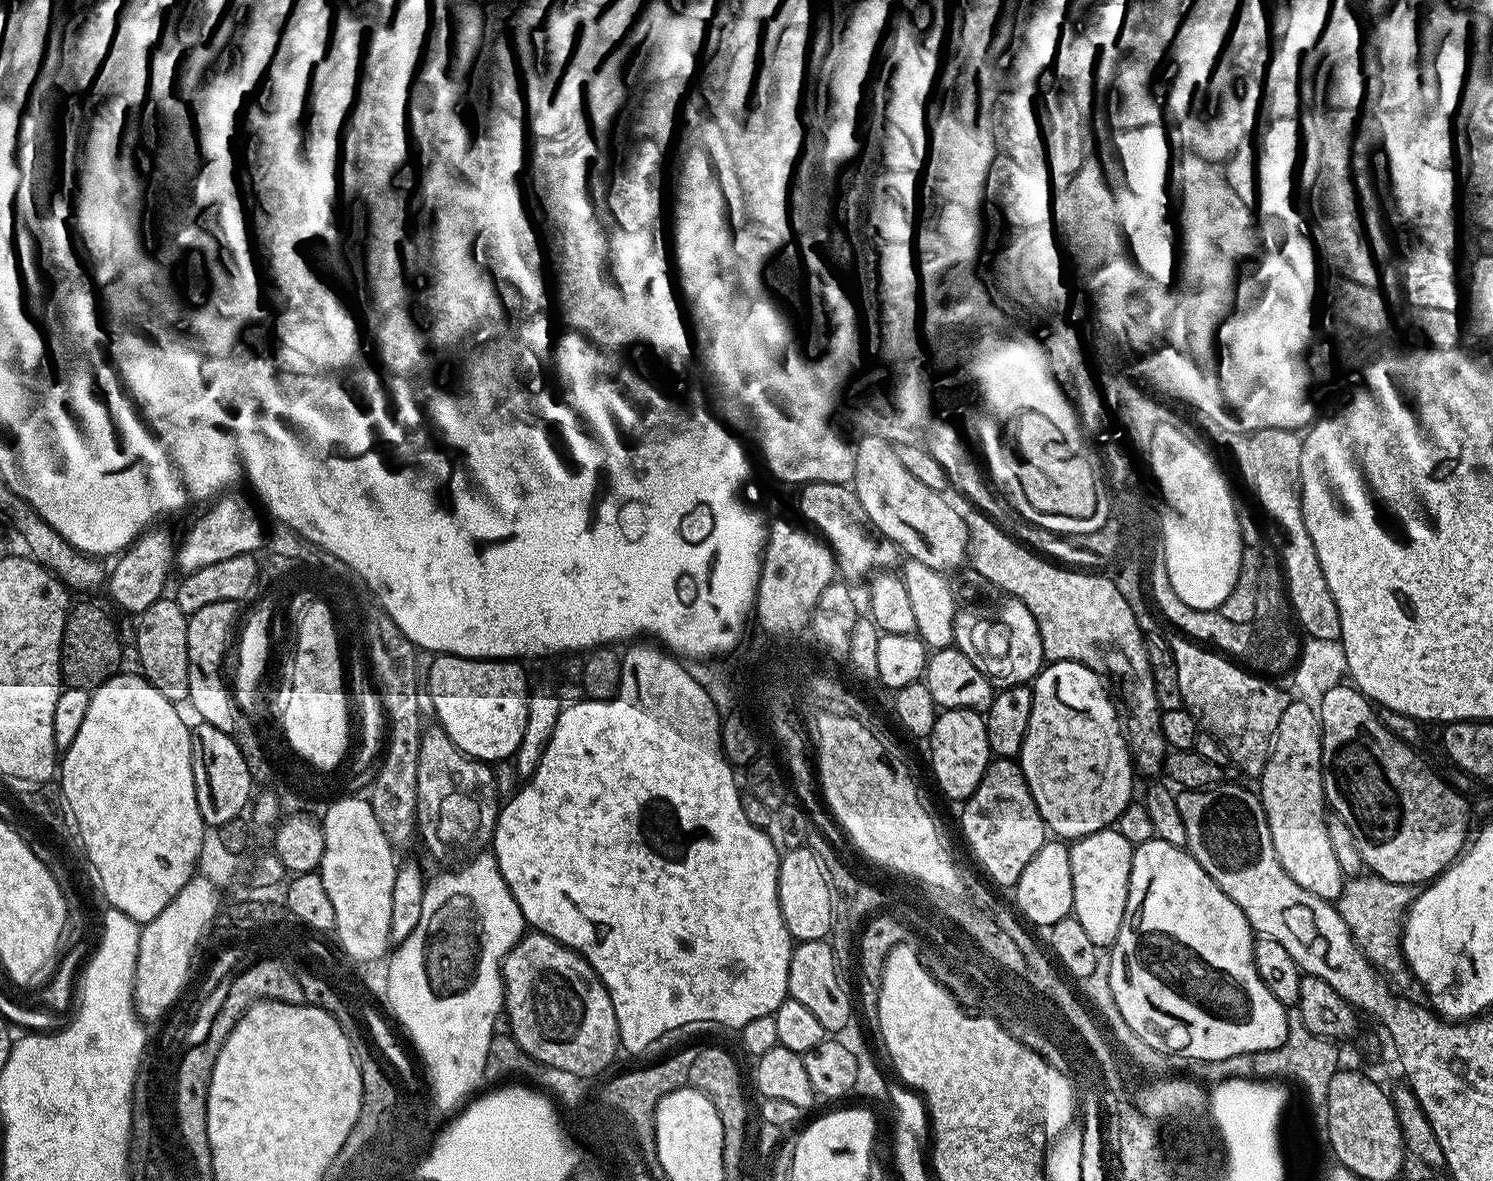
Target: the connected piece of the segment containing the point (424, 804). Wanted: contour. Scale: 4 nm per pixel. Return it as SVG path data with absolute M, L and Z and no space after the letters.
M425 727L420 733L418 750L418 806L416 827L419 839L424 840L428 852L440 866L463 866L474 856L479 856L491 845L492 831L496 829L496 817L502 807L501 797L496 797L496 780L487 763L468 756L444 732L443 728Z

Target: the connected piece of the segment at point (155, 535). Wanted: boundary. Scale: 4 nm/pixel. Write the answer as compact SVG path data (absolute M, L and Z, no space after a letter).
M153 526L132 543L129 548L119 553L115 561L116 569L111 570L106 580L108 596L124 612L138 614L146 606L154 606L165 595L164 587L168 584L168 575L174 572L176 563L177 541L164 526Z

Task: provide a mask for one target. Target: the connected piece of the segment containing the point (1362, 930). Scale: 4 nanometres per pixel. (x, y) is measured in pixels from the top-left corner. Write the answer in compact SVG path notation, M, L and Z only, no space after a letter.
M1359 874L1343 881L1340 894L1334 900L1342 914L1342 922L1346 922L1364 957L1400 994L1411 993L1411 988L1414 988L1413 974L1404 961L1402 925L1416 894L1417 889L1411 884L1390 882L1375 874Z

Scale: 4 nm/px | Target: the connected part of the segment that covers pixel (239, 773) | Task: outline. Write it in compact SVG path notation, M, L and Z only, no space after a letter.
M203 722L197 725L192 728L192 769L198 810L205 825L219 826L237 819L240 811L249 807L254 796L254 781L250 770L246 770L242 750L238 750L235 739L229 733Z

